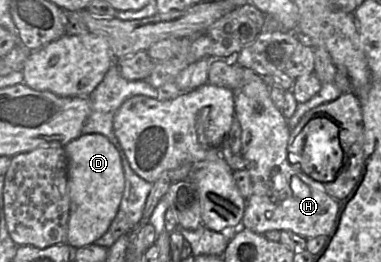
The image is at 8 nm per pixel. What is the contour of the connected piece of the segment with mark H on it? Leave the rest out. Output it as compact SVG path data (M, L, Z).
M253 70L243 71L244 85L234 91L234 110L239 108L239 99L246 98L249 105L255 106L258 119L263 119L271 142L262 143L261 154L245 153L242 158L250 175L252 194L246 200L242 227L258 234L270 230L292 231L305 239L317 236L327 236L326 242L331 242L338 226L334 227L340 200L330 197L324 184L306 175L299 165L290 163L288 159L288 142L291 129L288 120L281 110L275 107L270 98L269 89L264 78Z

